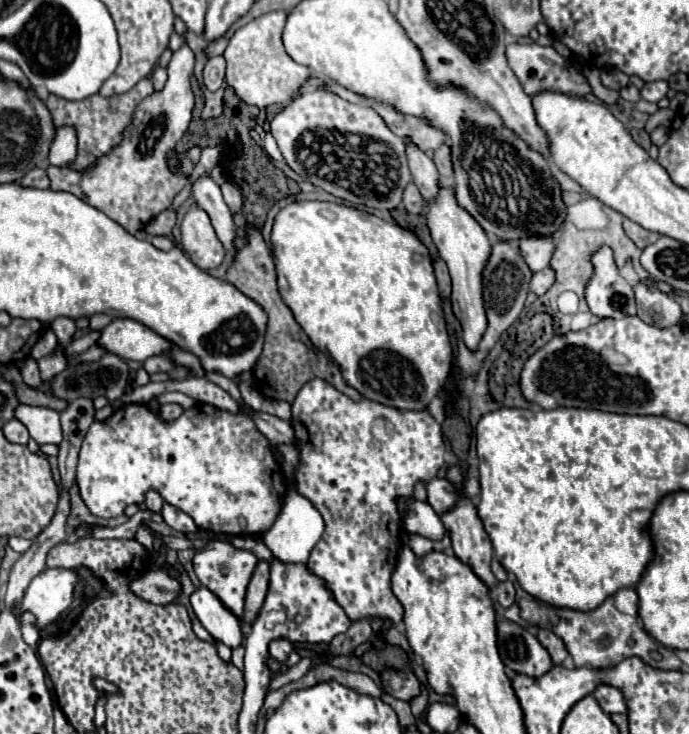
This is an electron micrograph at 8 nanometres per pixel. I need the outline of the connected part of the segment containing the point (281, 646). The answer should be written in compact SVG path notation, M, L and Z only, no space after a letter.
M277 638L277 640L269 642L269 654L273 658L277 658L279 662L285 662L291 650L293 650L293 644L289 640L285 640L285 638Z

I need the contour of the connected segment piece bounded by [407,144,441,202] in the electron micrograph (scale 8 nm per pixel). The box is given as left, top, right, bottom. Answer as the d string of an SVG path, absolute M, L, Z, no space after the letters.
M407 144L407 156L409 156L409 170L413 174L413 182L421 190L421 196L427 202L431 202L441 188L441 178L433 160L425 152L419 152L419 148L415 148L413 144Z

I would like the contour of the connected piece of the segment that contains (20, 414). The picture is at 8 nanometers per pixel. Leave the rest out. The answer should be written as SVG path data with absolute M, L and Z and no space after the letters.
M17 404L13 416L29 430L29 436L35 442L49 442L59 446L63 440L63 430L59 414L51 408L37 408L27 404Z

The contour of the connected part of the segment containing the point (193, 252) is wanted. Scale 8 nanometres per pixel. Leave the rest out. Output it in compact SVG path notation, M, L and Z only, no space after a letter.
M191 206L183 216L181 244L191 262L203 270L217 268L227 254L211 226L209 216L199 206Z

